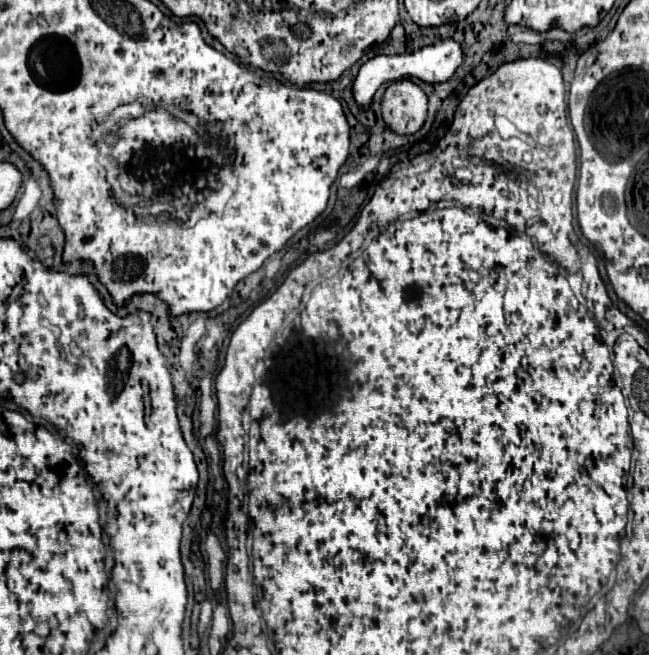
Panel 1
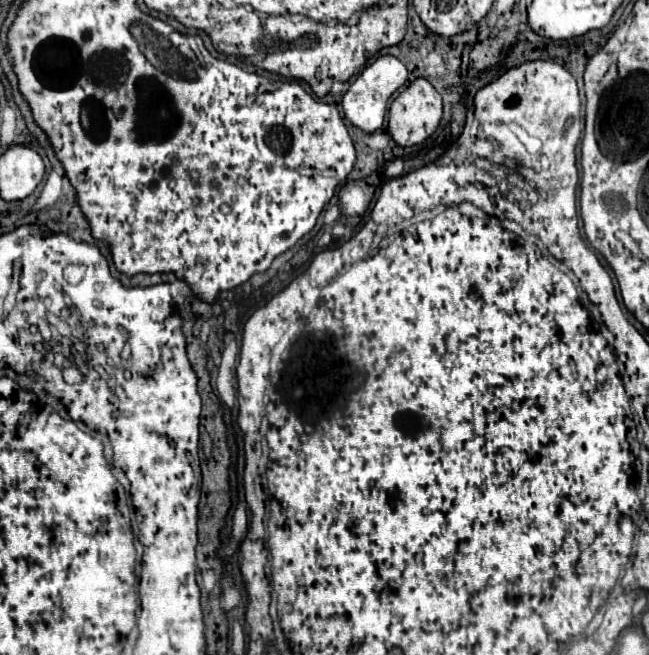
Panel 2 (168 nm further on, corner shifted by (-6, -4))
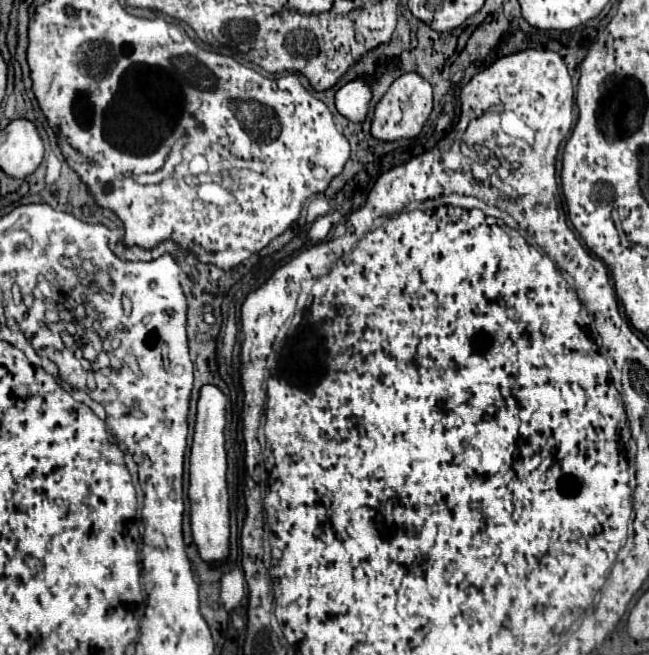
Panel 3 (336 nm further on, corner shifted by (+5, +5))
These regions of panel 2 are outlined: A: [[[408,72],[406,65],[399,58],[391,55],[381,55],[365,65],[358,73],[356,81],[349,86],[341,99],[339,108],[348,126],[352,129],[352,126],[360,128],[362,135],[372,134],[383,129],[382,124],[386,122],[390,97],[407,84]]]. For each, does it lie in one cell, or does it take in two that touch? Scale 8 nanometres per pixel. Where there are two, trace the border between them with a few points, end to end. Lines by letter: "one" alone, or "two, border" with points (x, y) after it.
A: one

